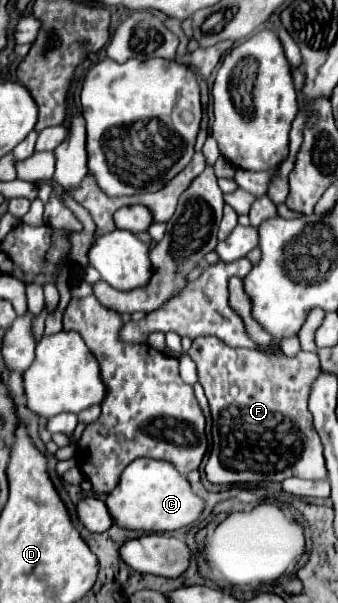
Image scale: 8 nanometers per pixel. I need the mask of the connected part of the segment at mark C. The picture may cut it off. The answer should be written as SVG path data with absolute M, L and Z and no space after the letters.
M135 459L129 463L115 489L105 497L105 505L115 525L145 533L165 533L191 527L203 511L203 501L191 491L189 481L179 475L171 463L157 459Z

